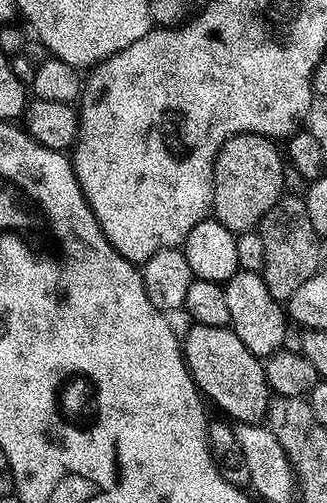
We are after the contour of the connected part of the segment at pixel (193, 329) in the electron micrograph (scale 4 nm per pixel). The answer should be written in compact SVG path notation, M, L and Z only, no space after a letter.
M200 323L188 326L187 336L181 339L183 359L191 371L195 386L208 400L220 407L228 420L240 423L256 423L268 414L273 392L267 385L265 363L249 349L230 327L214 327Z

